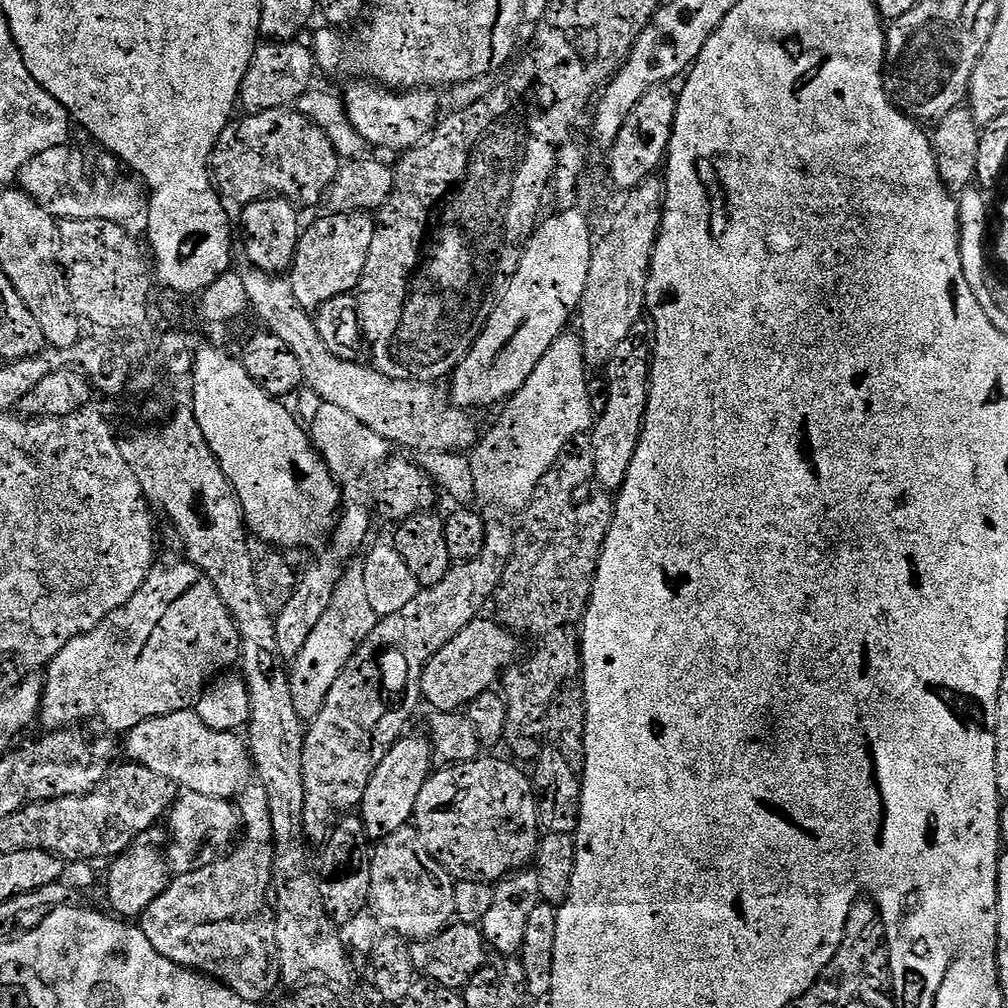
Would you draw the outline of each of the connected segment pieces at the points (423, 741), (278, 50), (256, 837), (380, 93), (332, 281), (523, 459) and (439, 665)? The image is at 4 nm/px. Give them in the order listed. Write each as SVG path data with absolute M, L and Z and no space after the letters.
M405 734L397 740L396 745L386 754L386 758L378 762L378 770L374 770L370 786L366 786L366 794L358 809L369 841L379 842L390 833L405 828L416 815L418 794L433 771L432 744L427 735Z
M295 39L287 42L264 42L257 47L240 87L239 103L243 107L245 104L249 113L287 108L295 105L300 95L309 91L312 71L315 73L318 65L313 49L300 43L299 39Z
M259 782L249 783L248 787L238 797L238 807L242 821L242 835L239 837L235 847L227 854L221 856L219 860L215 860L213 864L202 866L202 870L194 870L190 874L177 875L169 883L168 889L162 894L158 894L158 898L154 898L154 902L150 902L150 906L146 906L146 910L138 917L138 927L146 934L146 938L150 938L150 944L160 954L170 958L175 964L180 964L183 968L190 968L193 972L202 972L205 976L210 976L212 979L220 981L230 990L234 990L234 994L238 994L244 1000L249 1000L259 1005L276 987L281 987L282 984L278 942L276 941L276 913L273 905L270 903L272 863L274 862L274 846L272 845L274 826L270 826L270 801L266 799L266 790L263 784Z
M360 78L348 88L348 93L343 93L344 108L352 128L363 138L365 145L376 148L389 148L395 154L403 154L410 148L416 147L431 133L438 120L438 96L435 91L426 88L413 88L411 90L389 90L375 82Z
M338 212L324 214L321 220L301 231L290 279L294 298L298 298L303 308L317 310L330 298L355 293L362 270L366 270L366 258L370 255L375 229L375 219L367 212Z
M561 333L551 344L519 391L509 397L494 426L471 449L479 501L502 506L508 512L523 511L532 500L540 477L552 468L566 442L593 429L596 410L592 408L593 397L588 389L584 350L579 335L570 333Z
M484 619L472 620L466 630L454 634L454 638L450 638L450 642L446 642L446 646L442 646L442 650L438 650L438 654L434 654L430 662L424 665L420 694L423 703L429 704L429 709L438 712L460 712L467 709L472 700L489 691L495 685L492 684L495 680L497 683L498 674L511 668L517 659L516 651L521 643L517 633L495 619Z

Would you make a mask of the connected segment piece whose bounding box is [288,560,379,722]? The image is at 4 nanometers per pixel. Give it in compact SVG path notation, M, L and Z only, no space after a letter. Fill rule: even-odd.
M360 560L351 561L345 567L326 613L322 614L321 621L314 626L310 637L306 638L302 650L290 662L288 680L291 683L290 692L294 699L294 708L306 722L310 722L321 712L326 694L338 680L346 662L355 654L358 646L369 637L369 632L374 630L379 620L367 597L364 570L364 563Z

